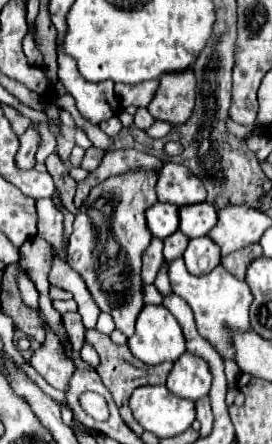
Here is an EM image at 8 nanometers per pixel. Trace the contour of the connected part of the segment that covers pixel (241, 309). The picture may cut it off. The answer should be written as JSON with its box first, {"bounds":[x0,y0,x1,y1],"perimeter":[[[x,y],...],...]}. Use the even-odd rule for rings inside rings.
{"bounds":[168,258,252,360],"perimeter":[[[178,258],[168,264],[168,278],[172,284],[172,290],[188,302],[188,306],[194,312],[196,326],[200,330],[200,336],[204,336],[220,354],[224,360],[234,360],[236,350],[232,346],[232,338],[236,332],[250,332],[250,304],[252,304],[252,292],[248,290],[246,282],[236,280],[224,266],[216,266],[210,274],[204,276],[192,276],[184,260]]]}

